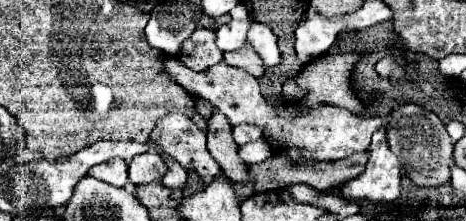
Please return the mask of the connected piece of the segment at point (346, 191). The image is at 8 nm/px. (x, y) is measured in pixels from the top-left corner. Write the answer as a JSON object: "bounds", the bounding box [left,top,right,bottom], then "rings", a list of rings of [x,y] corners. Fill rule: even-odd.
{"bounds":[342,129,400,203],"rings":[[[382,129],[372,135],[366,171],[360,177],[350,179],[342,187],[342,195],[348,203],[354,199],[390,203],[400,197],[400,165],[390,153],[390,147],[386,145],[386,133],[382,133]]]}

